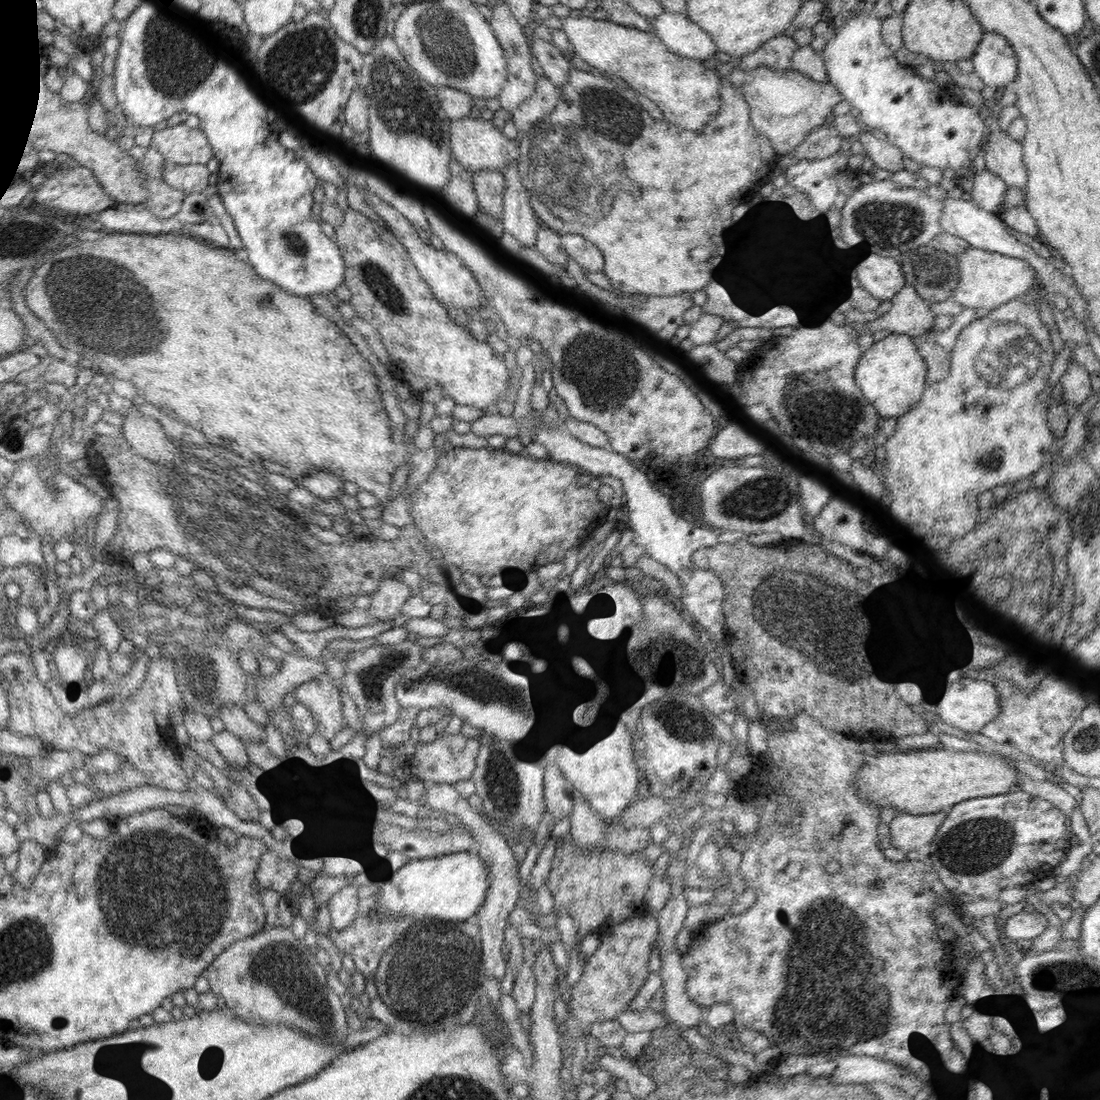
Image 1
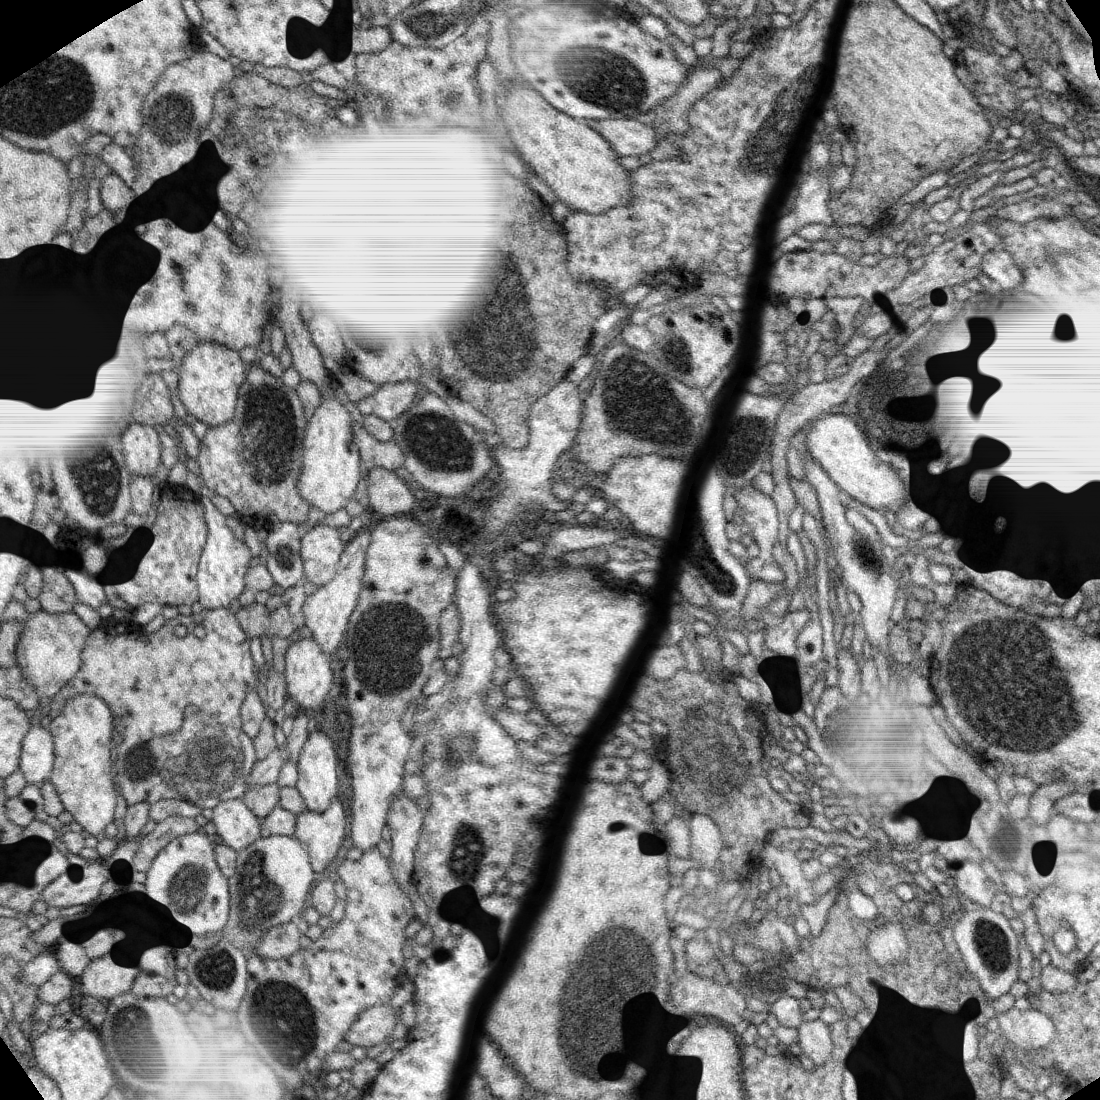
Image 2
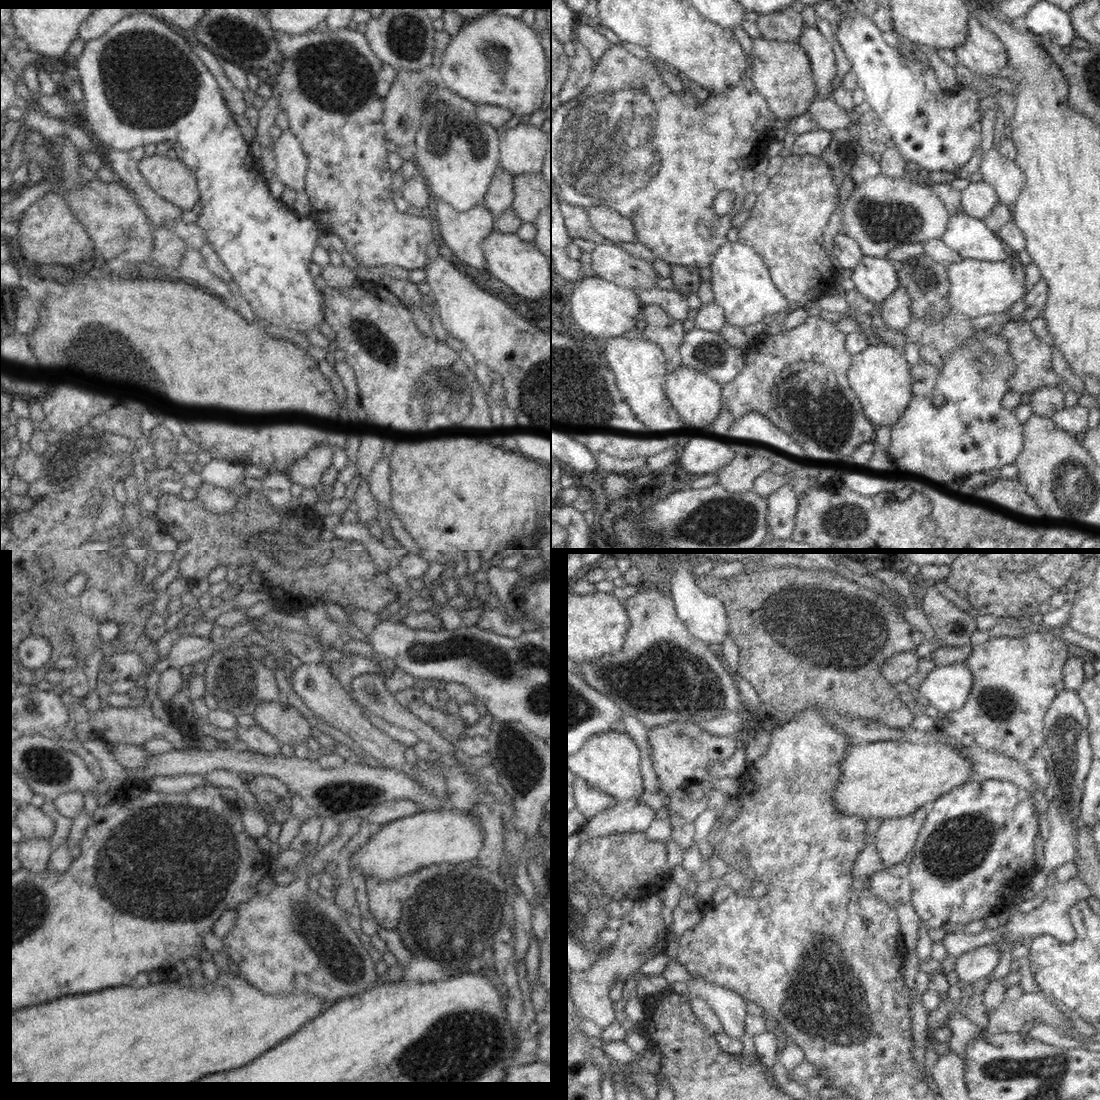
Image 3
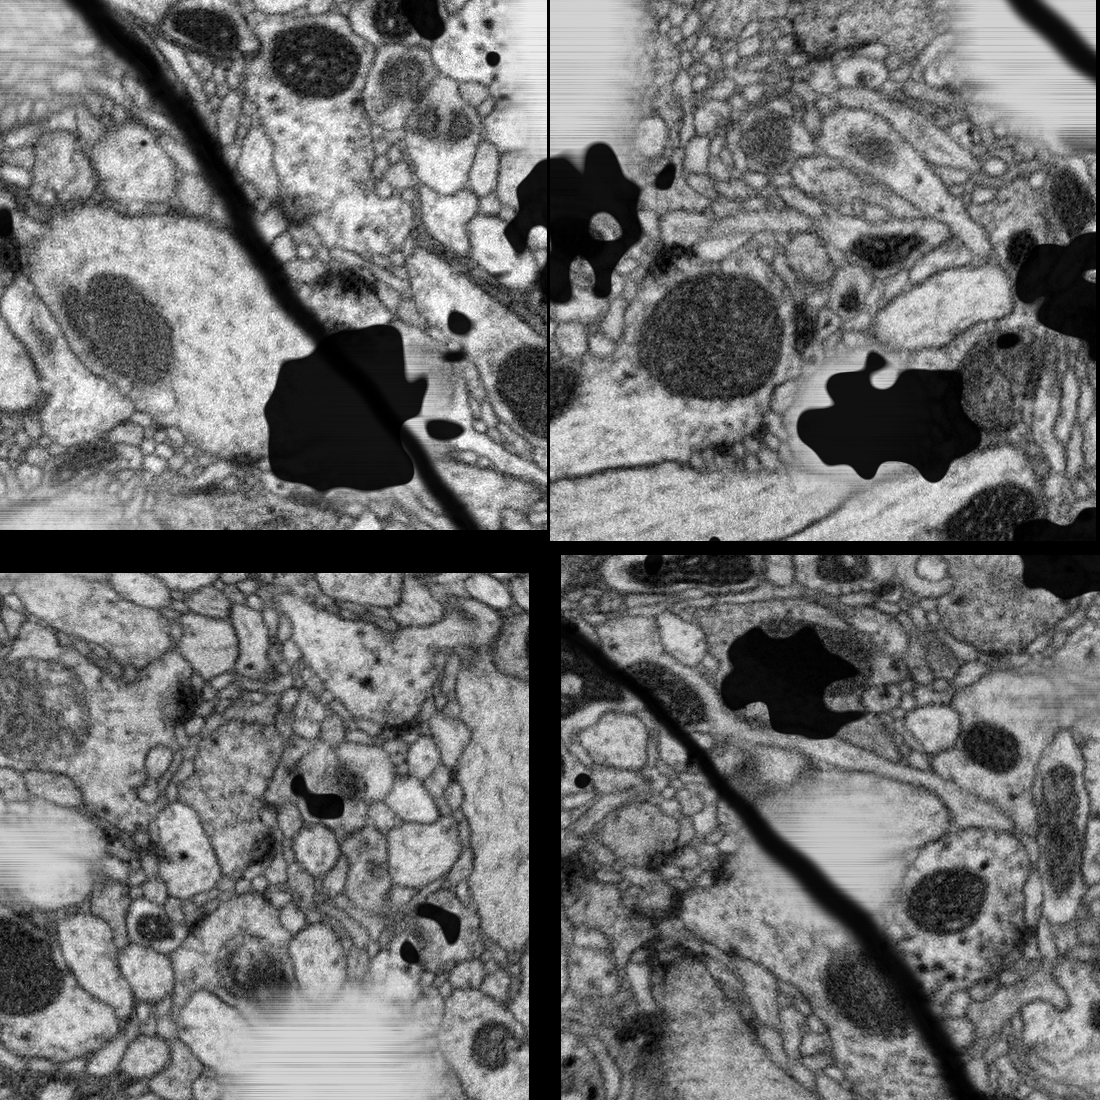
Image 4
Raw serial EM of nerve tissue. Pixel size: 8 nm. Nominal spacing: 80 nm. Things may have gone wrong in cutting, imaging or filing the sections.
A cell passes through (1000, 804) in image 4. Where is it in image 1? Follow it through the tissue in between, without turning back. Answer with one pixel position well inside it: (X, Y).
(1032, 722)

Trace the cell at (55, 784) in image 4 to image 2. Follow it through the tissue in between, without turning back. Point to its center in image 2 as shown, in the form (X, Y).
(252, 713)

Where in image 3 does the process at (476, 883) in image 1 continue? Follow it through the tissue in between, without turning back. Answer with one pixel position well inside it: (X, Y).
(424, 838)

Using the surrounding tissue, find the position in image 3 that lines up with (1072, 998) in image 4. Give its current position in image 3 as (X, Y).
(1075, 933)

